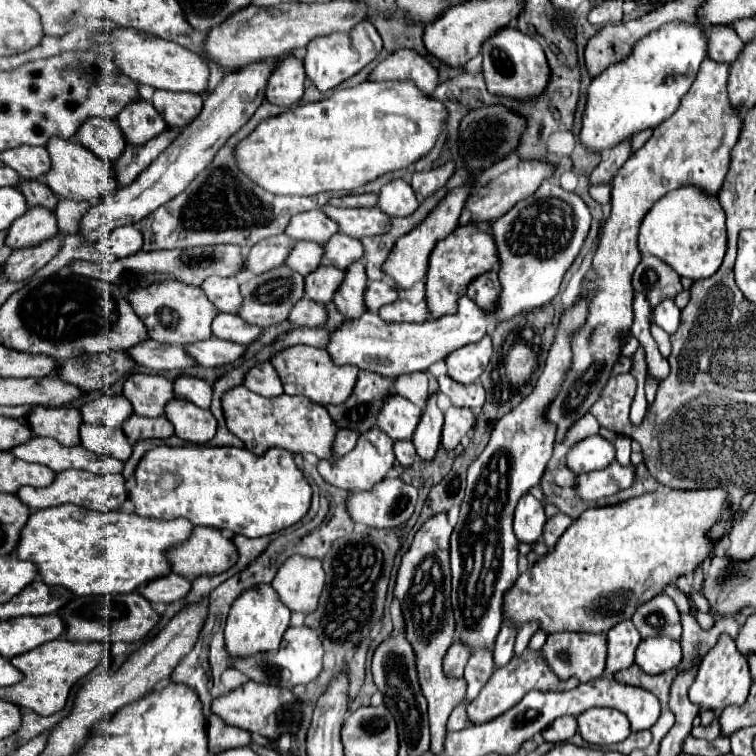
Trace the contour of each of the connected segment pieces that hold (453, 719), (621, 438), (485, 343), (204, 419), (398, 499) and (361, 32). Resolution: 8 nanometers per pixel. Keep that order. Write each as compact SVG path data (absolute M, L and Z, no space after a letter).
M461 701L455 709L453 709L453 713L451 713L451 717L449 717L449 721L447 721L447 729L449 731L459 731L459 729L463 729L465 725L467 725L467 713L465 713L465 709L467 709L467 705L469 705L471 701Z
M618 435L614 443L616 449L615 457L617 461L623 466L631 464L630 461L630 456L632 453L631 440L632 439L630 437L627 437L625 435Z
M485 335L475 345L465 345L463 349L457 349L445 361L449 369L449 377L461 385L475 383L483 373L483 369L487 369L491 353L493 353L493 345L489 335Z
M171 399L165 405L165 417L173 423L175 435L191 443L209 443L217 429L217 421L209 409L199 409L183 399Z
M385 477L369 491L355 491L347 497L347 513L355 523L363 523L369 527L397 527L405 523L415 509L417 489L399 477Z
M363 19L347 33L331 33L315 37L311 45L307 45L307 55L303 59L305 73L319 91L329 91L337 87L341 81L353 77L359 69L363 69L369 61L373 61L379 55L379 51L381 51L381 37L373 27L373 23L369 19Z

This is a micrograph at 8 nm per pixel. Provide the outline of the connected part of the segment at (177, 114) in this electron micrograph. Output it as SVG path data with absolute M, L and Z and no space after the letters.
M155 89L151 103L169 127L185 127L199 115L203 107L199 93L173 93L163 89Z

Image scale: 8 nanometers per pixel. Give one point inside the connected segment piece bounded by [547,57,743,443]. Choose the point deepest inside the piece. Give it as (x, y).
(694, 145)

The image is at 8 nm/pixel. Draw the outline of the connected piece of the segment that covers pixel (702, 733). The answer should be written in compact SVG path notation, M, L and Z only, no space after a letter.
M715 717L715 719L713 719L713 723L711 723L711 725L707 725L707 727L703 727L703 725L693 727L693 731L691 731L691 733L693 733L695 737L699 737L699 739L713 741L715 737L719 737L719 735L721 735L721 729L719 729L719 717Z

